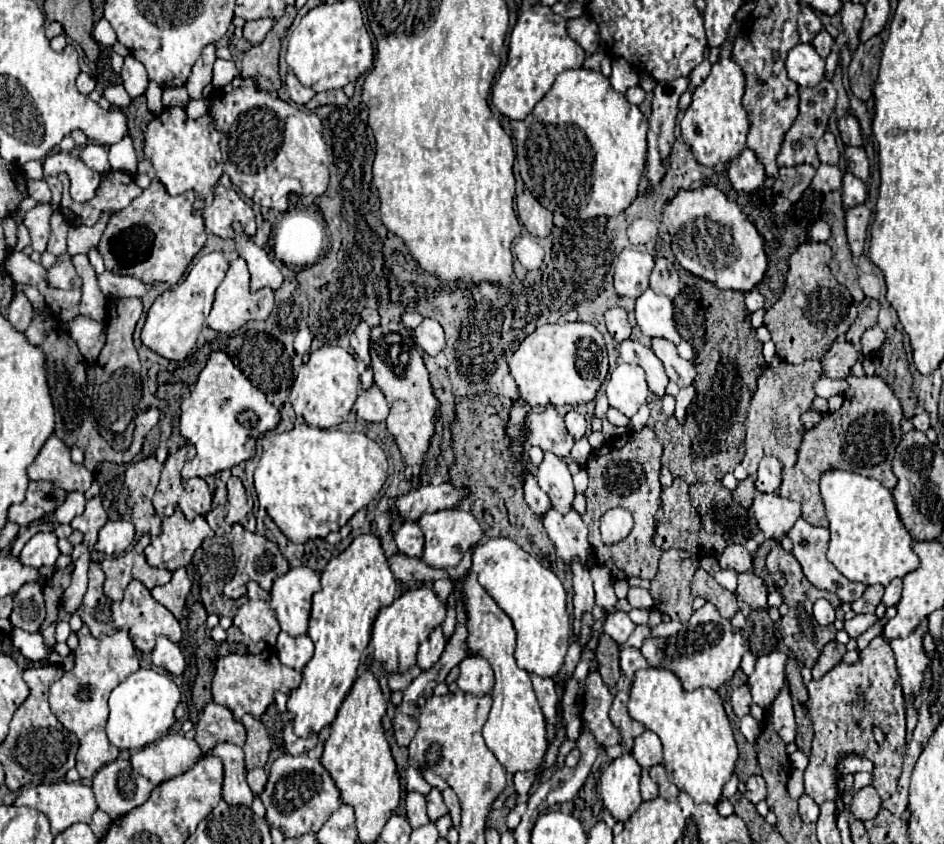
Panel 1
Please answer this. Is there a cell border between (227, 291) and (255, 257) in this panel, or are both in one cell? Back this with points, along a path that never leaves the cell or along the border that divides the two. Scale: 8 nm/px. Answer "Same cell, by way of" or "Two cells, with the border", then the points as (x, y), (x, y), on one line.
Two cells, with the border (236, 256), (242, 257), (246, 261), (251, 276), (250, 290), (252, 292), (257, 292), (258, 290), (267, 287), (269, 289), (272, 289), (273, 291)

